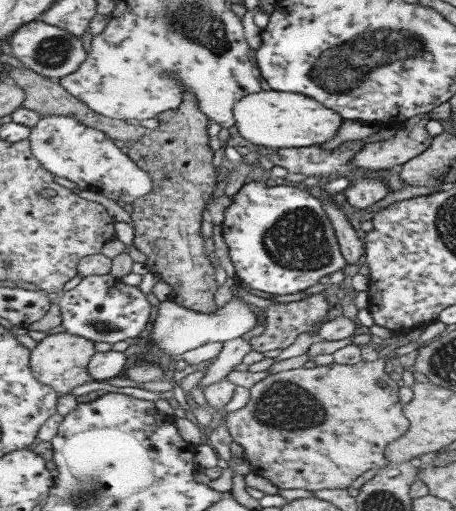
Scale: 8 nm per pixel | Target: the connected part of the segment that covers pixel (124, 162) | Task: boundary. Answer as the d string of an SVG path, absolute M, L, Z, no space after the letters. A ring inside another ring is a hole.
M46 115L31 128L28 138L32 155L55 176L76 183L82 191L93 191L128 205L152 191L152 180L124 154L120 144L100 130L84 126L68 115Z

